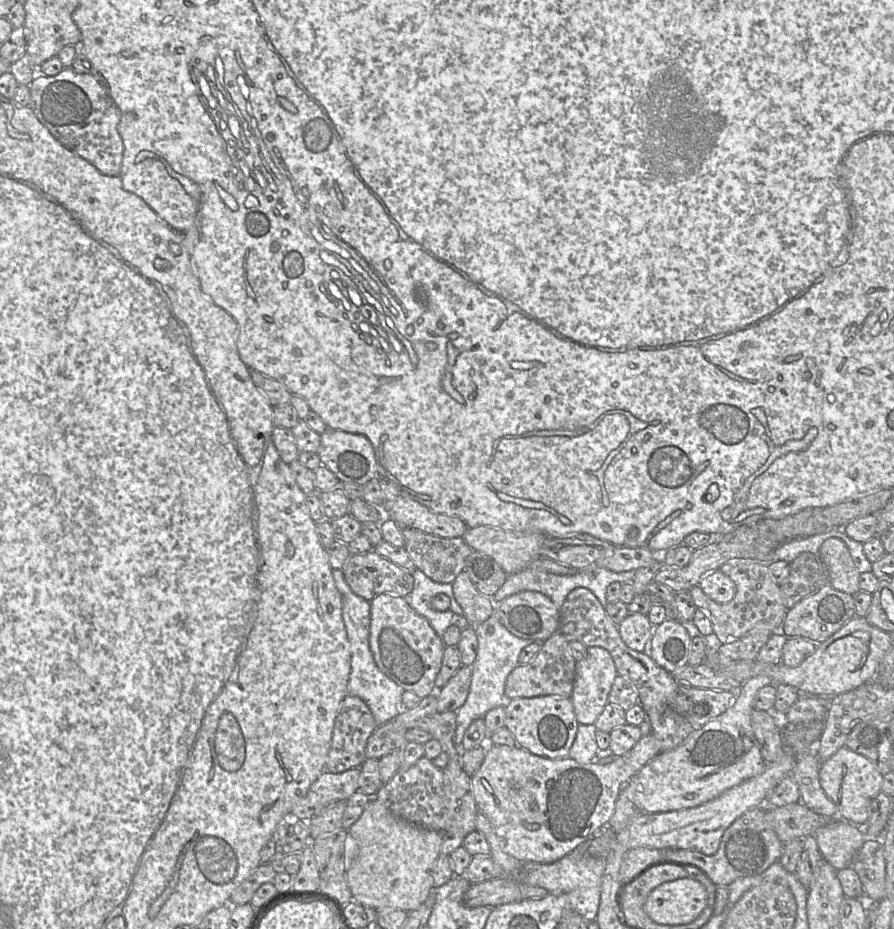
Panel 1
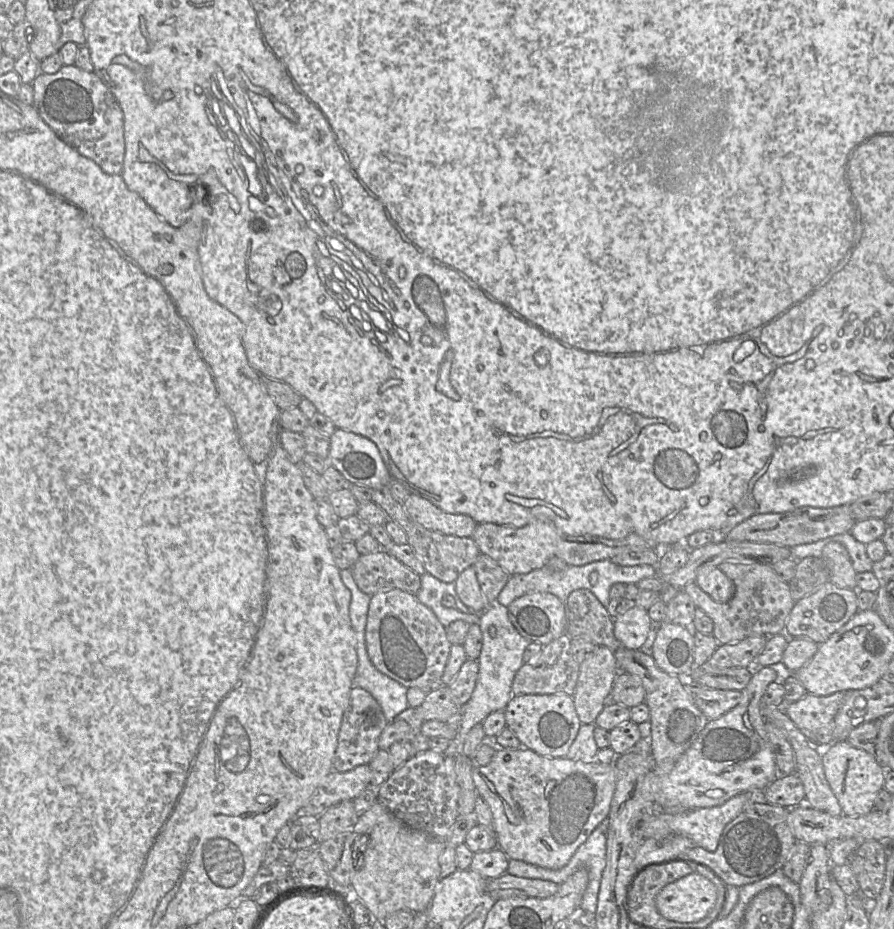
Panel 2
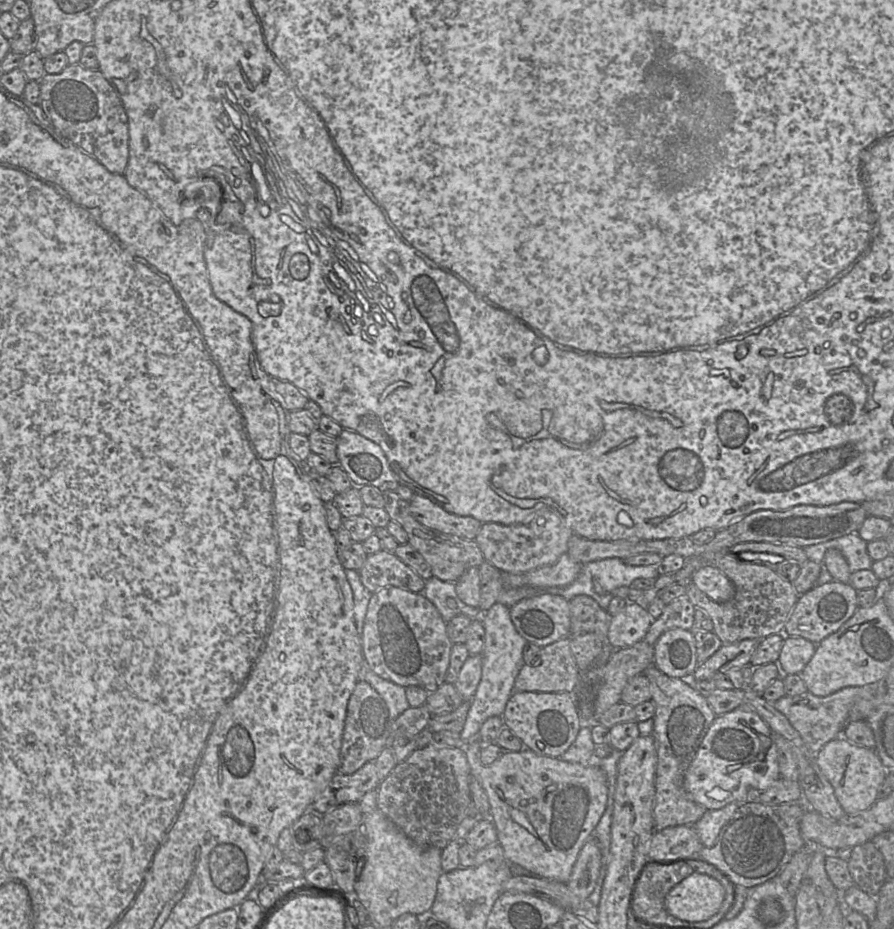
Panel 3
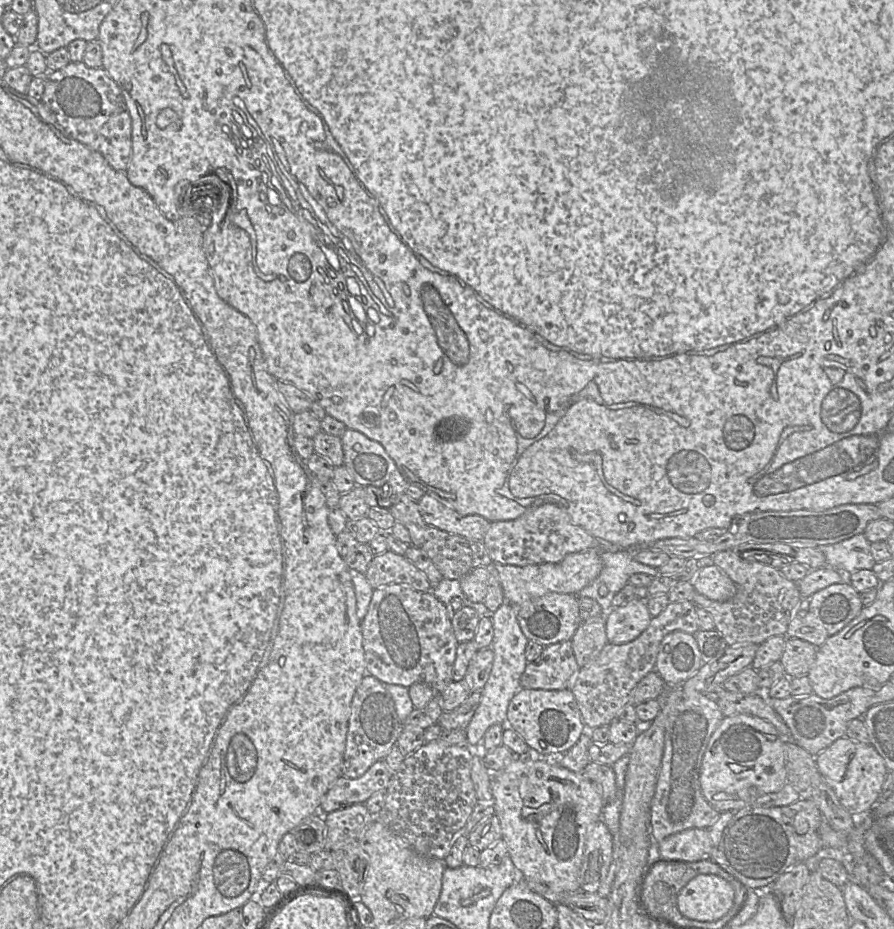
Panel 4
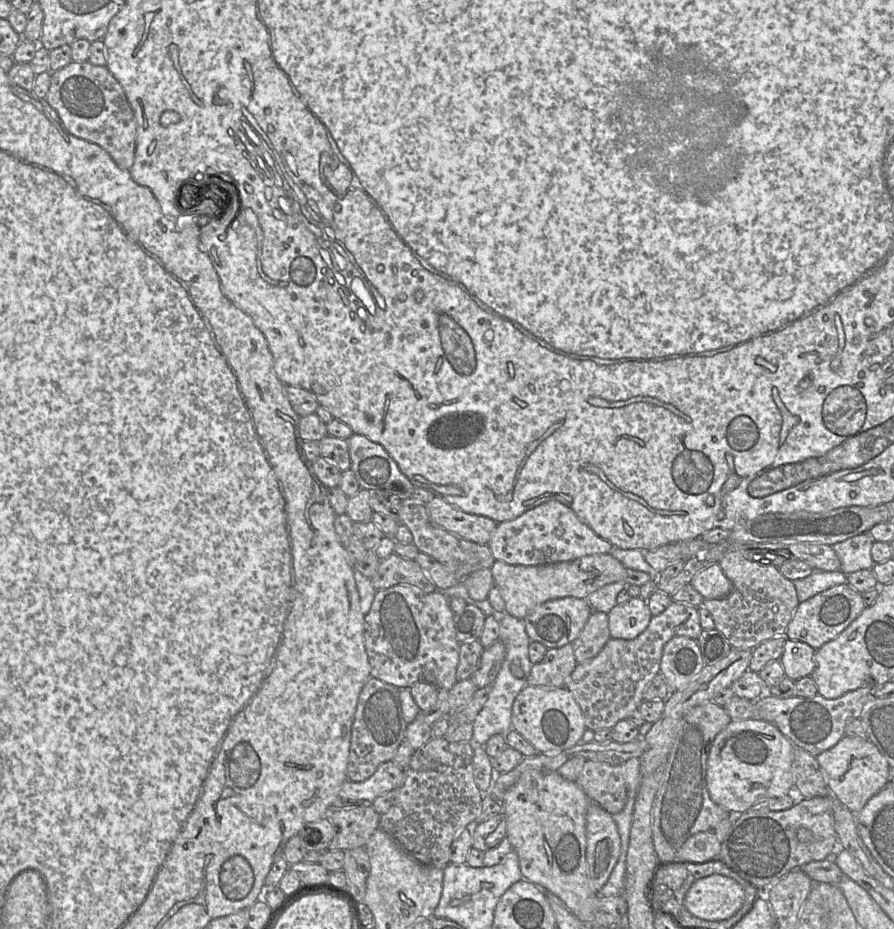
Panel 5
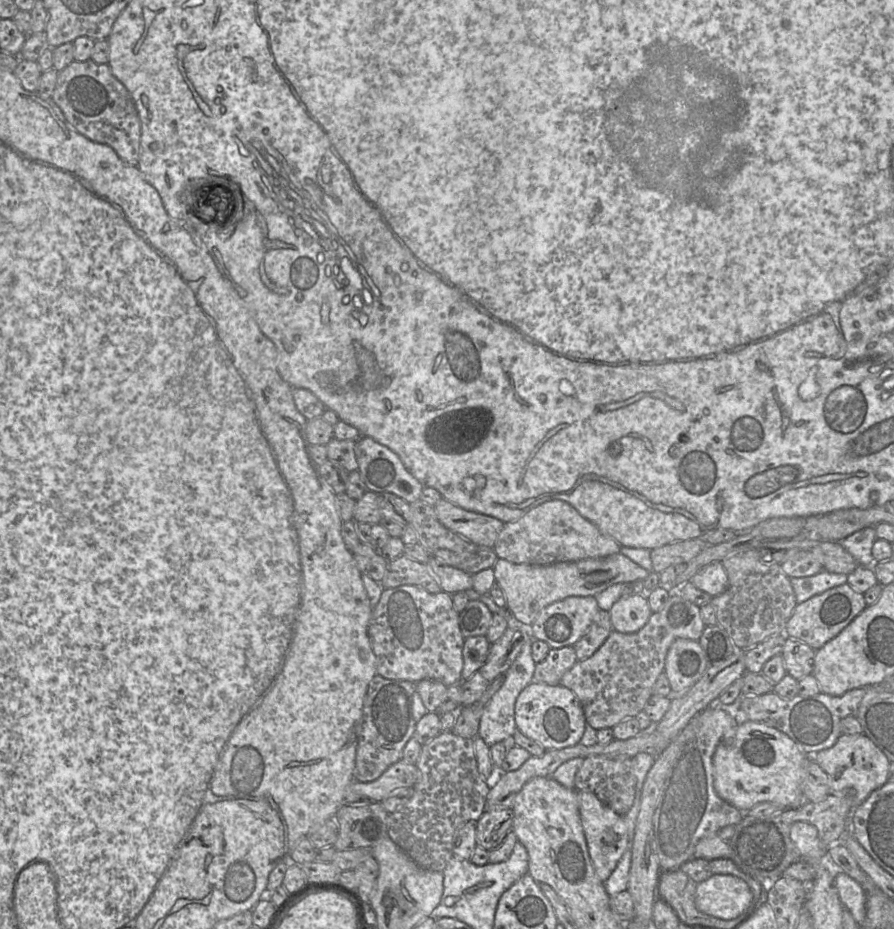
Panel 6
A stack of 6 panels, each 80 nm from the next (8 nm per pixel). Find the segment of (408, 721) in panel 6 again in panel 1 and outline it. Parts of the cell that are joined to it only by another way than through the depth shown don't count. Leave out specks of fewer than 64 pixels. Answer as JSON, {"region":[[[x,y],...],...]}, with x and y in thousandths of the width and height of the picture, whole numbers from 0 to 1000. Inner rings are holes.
{"region":[[[387,748],[375,773],[364,829],[383,832],[403,826],[409,818],[412,794],[422,783],[411,758],[399,749]]]}

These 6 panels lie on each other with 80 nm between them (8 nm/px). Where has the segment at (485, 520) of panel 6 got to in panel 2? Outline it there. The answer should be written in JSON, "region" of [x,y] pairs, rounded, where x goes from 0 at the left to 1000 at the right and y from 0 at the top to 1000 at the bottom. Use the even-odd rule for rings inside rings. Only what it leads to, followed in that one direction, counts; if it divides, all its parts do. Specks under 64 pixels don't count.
{"region":[[[459,532],[450,544],[462,561],[494,575],[527,578],[535,565],[526,555],[498,551],[469,533]]]}

